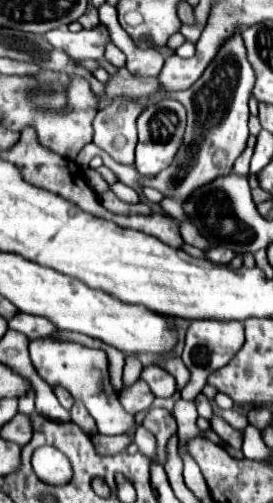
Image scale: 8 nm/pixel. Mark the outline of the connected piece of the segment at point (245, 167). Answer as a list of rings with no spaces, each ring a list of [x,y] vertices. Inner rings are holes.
[[[249,136],[247,148],[241,152],[241,156],[239,156],[239,158],[235,160],[235,164],[233,164],[233,172],[235,172],[235,174],[241,174],[241,176],[247,176],[247,174],[249,174],[249,160],[251,160],[251,156],[253,156],[253,148],[255,148],[255,138]]]

